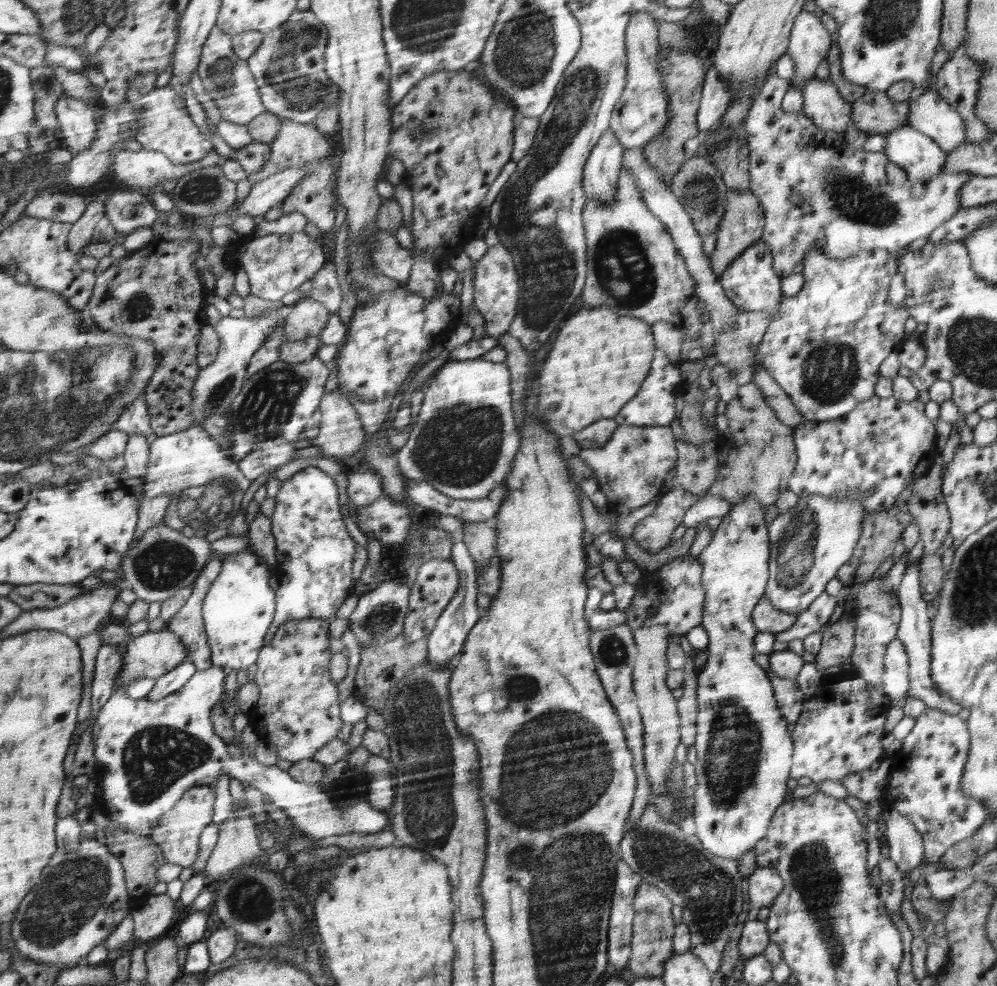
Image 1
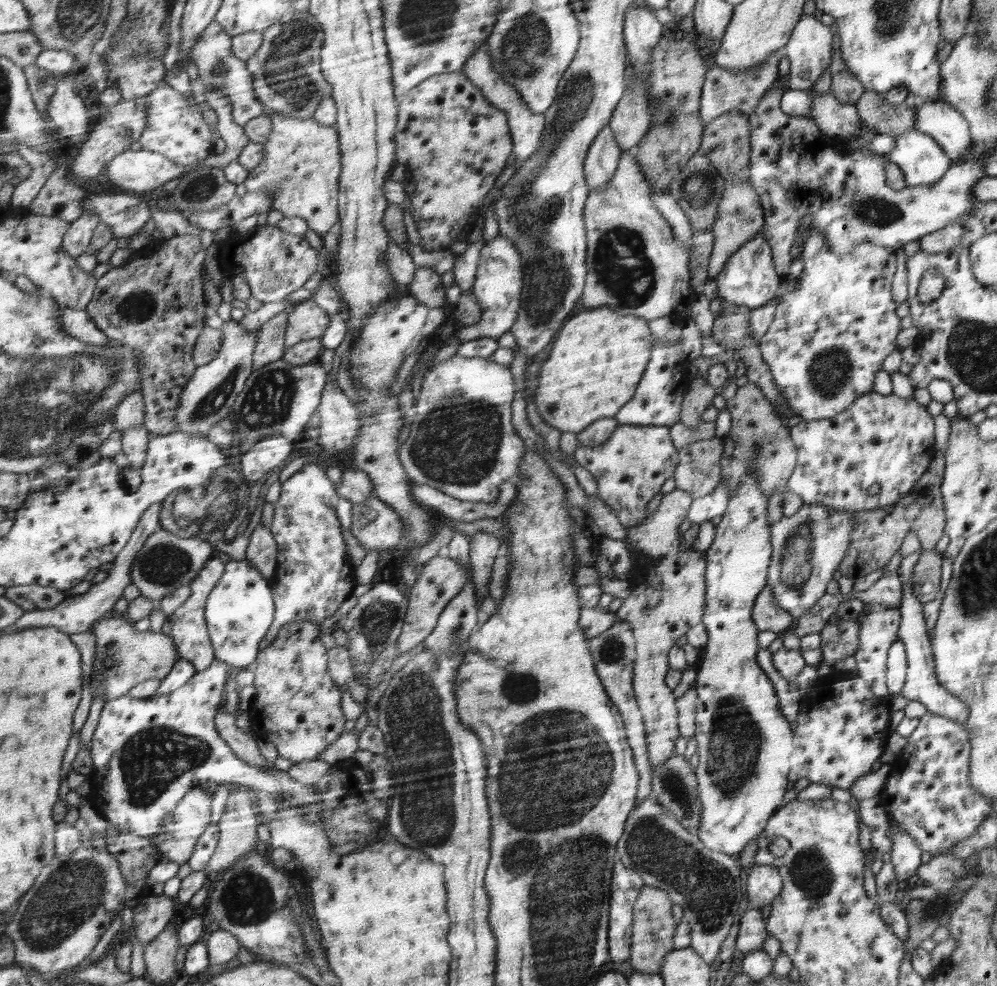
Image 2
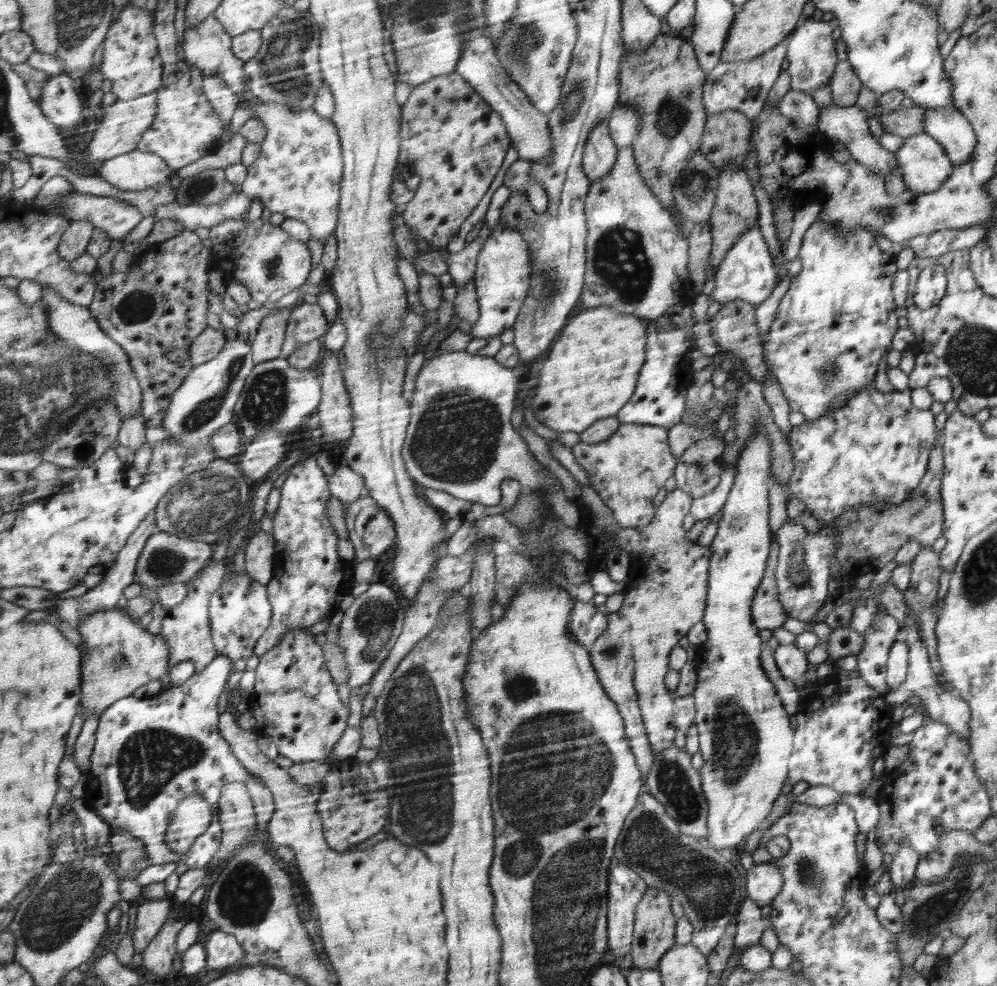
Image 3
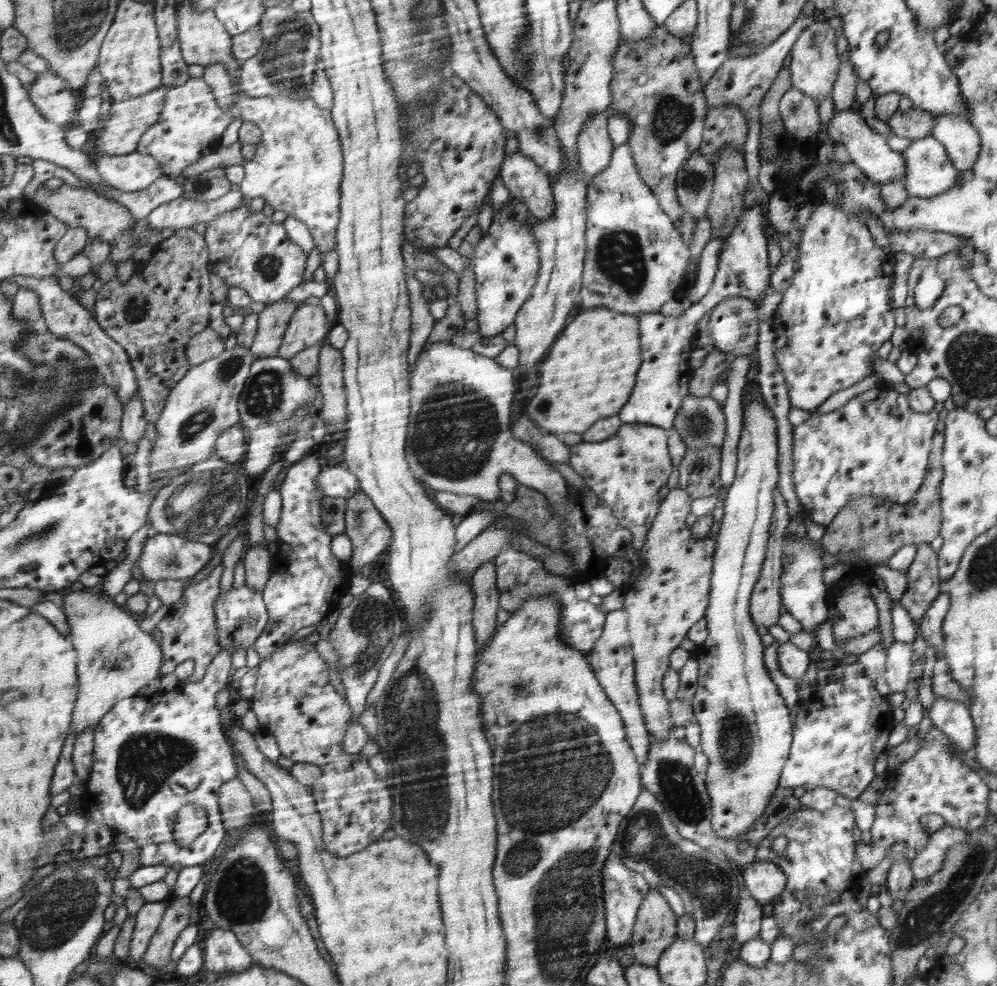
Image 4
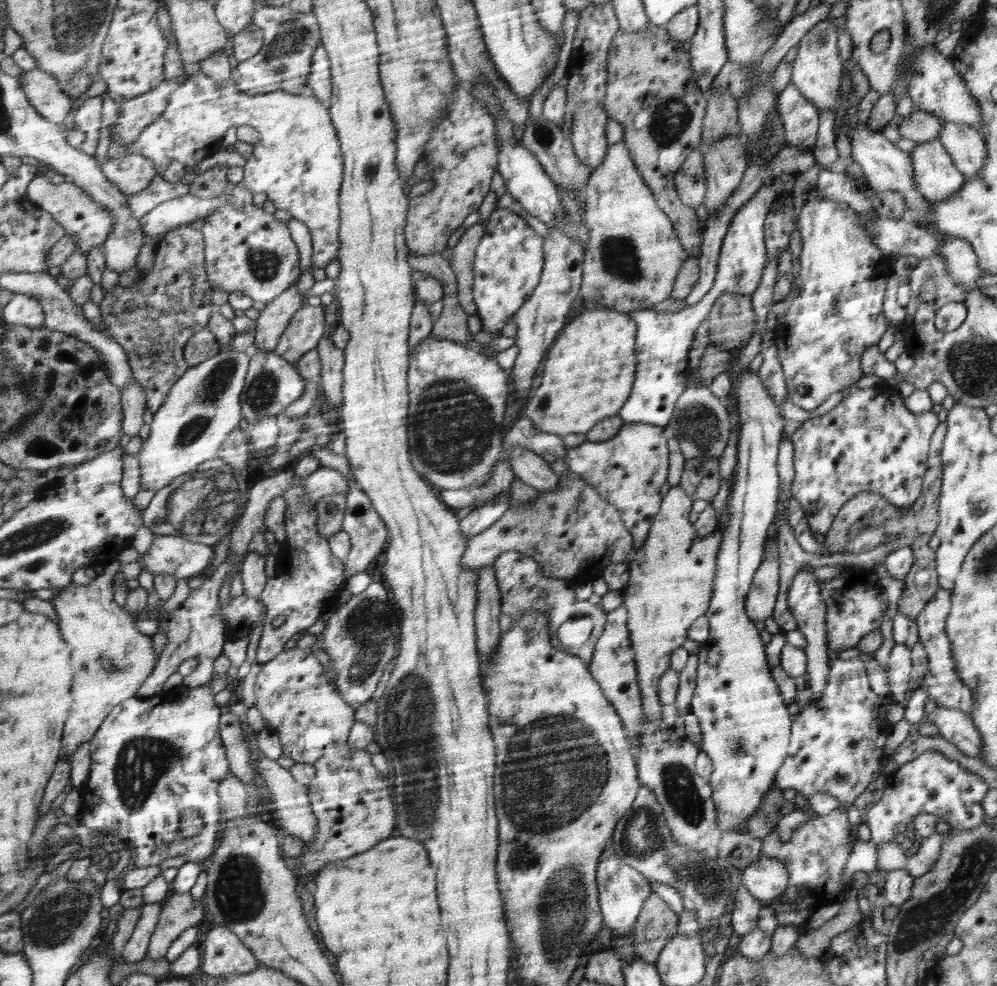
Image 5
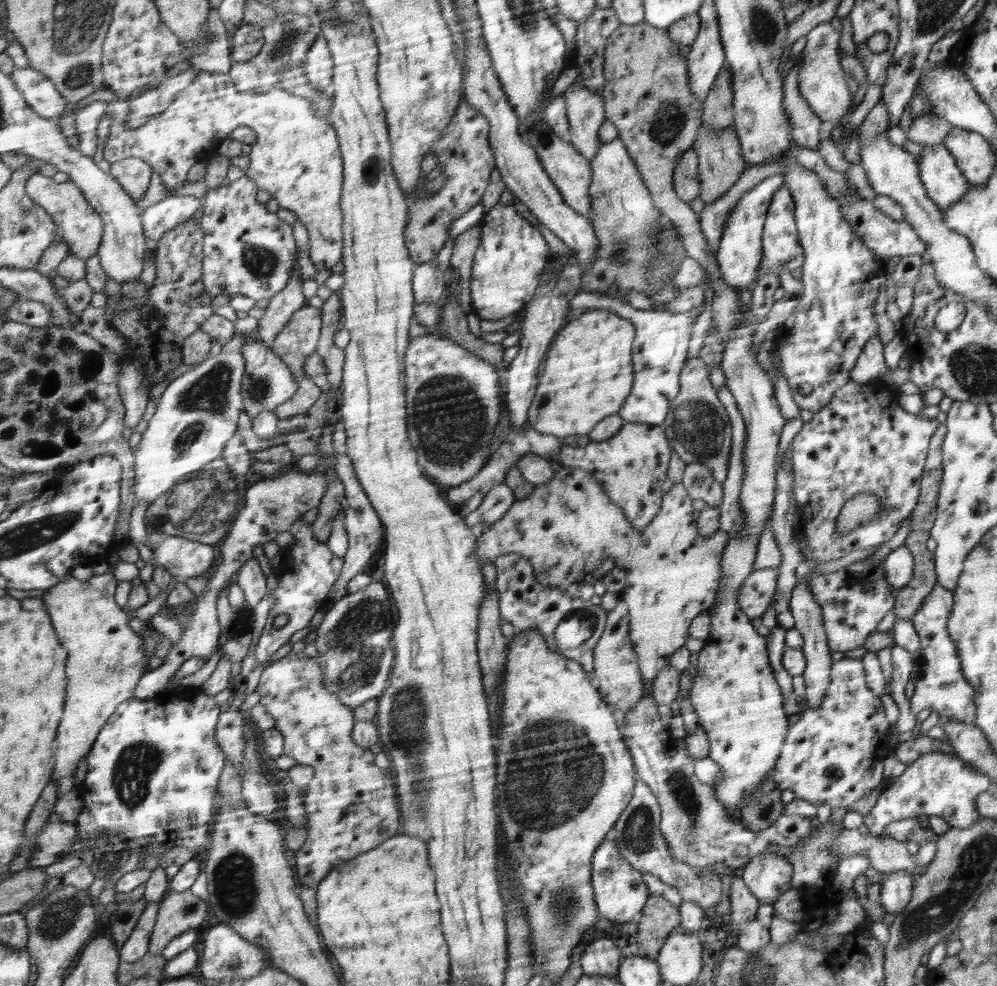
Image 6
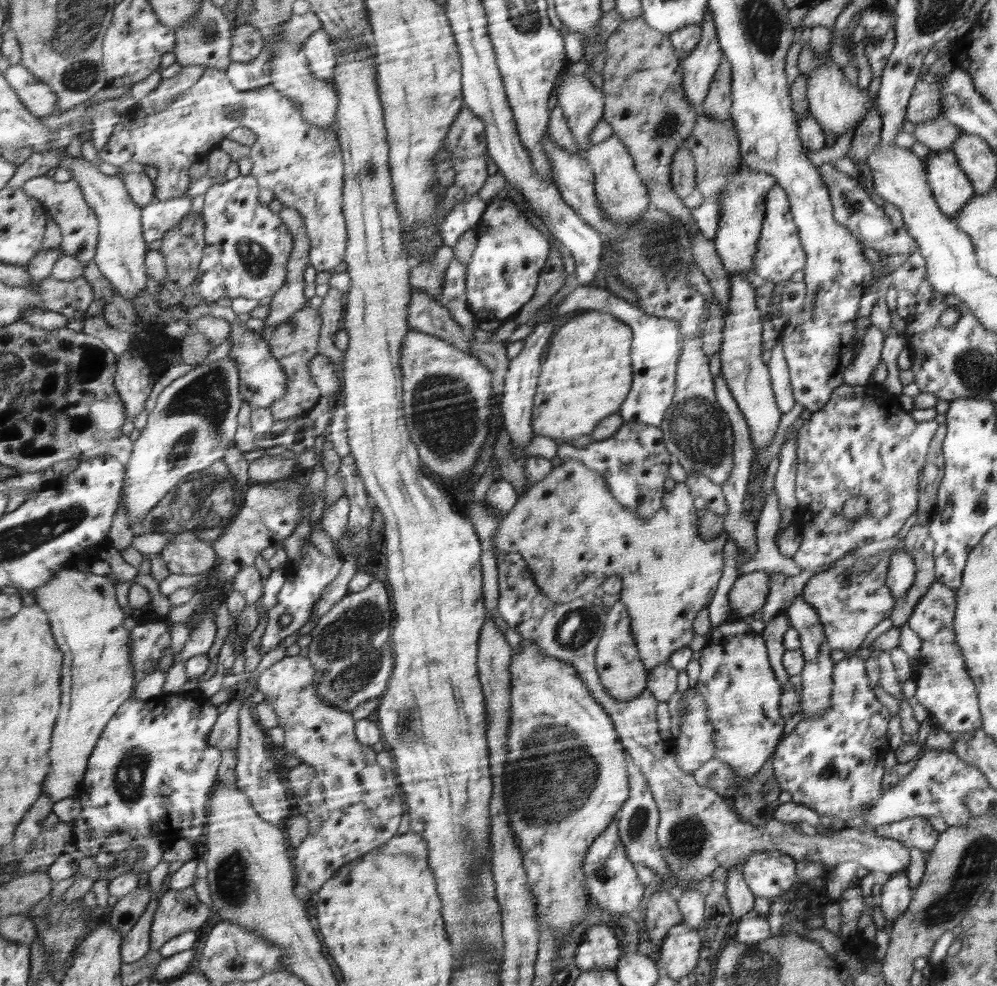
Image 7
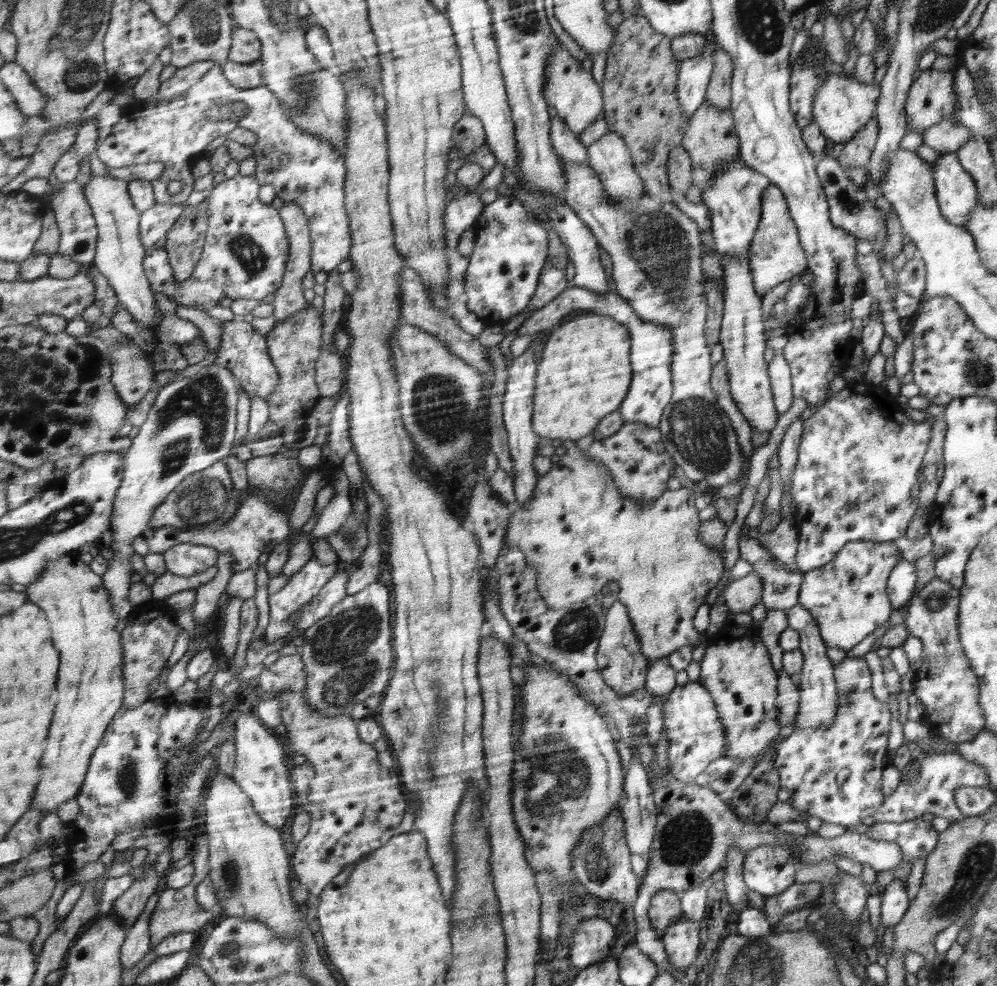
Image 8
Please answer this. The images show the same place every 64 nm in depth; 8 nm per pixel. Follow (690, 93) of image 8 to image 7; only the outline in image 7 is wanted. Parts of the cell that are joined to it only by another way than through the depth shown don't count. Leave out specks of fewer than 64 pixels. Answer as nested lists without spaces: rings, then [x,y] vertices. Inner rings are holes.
[[[709,6],[706,15],[704,15],[701,32],[700,43],[686,58],[686,92],[690,92],[690,103],[698,110],[701,109],[706,95],[709,94],[709,88],[712,86],[713,79],[716,78],[716,72],[721,66],[721,60],[724,58],[720,38],[717,37],[716,19],[710,13]]]

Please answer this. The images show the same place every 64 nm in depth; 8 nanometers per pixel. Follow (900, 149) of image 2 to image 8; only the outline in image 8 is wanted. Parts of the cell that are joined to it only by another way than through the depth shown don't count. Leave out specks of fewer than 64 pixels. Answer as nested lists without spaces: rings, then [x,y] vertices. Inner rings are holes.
[[[943,153],[936,163],[932,164],[936,180],[937,200],[940,202],[941,212],[955,225],[964,226],[970,222],[974,206],[977,206],[978,192],[973,176],[961,164],[956,153]]]

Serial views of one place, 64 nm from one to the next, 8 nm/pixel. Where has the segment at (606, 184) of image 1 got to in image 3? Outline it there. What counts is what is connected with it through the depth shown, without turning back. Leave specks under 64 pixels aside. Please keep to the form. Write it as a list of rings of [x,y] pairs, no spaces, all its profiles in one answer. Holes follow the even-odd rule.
[[[604,120],[593,130],[585,144],[584,170],[591,184],[604,178],[613,170],[619,150]]]

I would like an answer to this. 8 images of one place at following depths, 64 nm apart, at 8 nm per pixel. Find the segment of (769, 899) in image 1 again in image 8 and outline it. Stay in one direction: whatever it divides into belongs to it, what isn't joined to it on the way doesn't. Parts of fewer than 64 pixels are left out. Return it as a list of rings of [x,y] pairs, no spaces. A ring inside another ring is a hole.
[[[758,846],[745,854],[743,879],[749,890],[764,896],[780,895],[794,882],[796,860],[784,846]]]

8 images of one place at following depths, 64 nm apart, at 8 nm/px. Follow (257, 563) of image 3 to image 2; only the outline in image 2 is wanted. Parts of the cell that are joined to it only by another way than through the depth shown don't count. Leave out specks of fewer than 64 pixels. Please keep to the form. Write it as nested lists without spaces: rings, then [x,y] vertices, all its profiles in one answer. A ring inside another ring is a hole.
[[[260,523],[250,536],[246,559],[254,567],[261,569],[262,576],[268,580],[274,578],[275,570],[278,567],[277,552],[278,547],[271,530]]]

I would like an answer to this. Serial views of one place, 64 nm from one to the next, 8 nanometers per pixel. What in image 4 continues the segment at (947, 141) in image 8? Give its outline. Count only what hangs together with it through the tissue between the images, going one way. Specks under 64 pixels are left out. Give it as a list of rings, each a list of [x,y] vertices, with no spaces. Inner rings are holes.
[[[911,108],[907,112],[898,111],[886,124],[892,133],[900,138],[924,138],[932,134],[933,114],[930,111]]]

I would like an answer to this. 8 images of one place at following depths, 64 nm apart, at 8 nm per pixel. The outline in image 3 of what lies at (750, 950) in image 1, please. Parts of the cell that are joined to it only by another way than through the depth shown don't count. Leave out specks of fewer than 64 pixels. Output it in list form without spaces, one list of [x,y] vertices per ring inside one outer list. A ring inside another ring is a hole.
[[[749,897],[746,898],[741,911],[738,912],[736,940],[734,940],[736,948],[746,951],[750,946],[755,946],[761,942],[766,921],[762,918],[760,910],[761,907],[754,900],[750,900]]]

